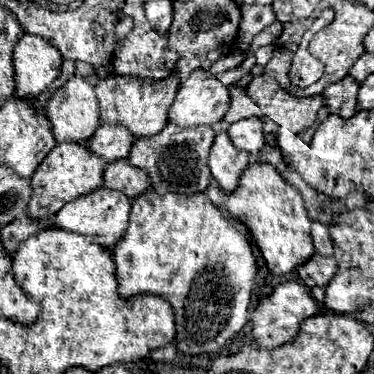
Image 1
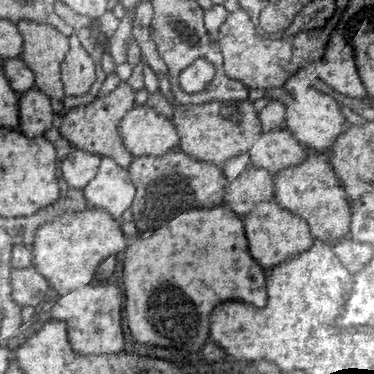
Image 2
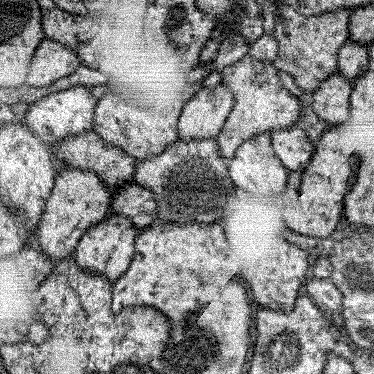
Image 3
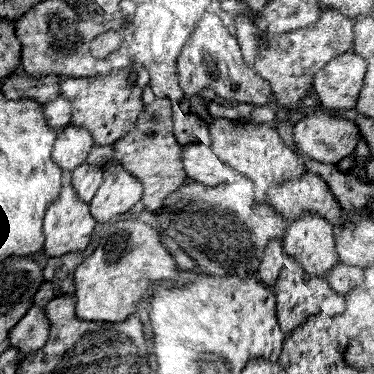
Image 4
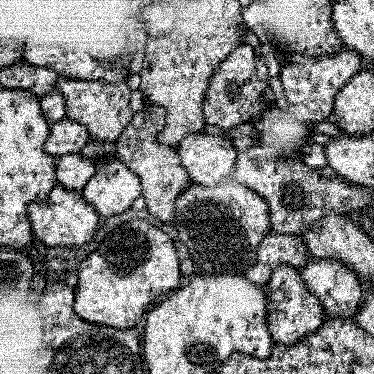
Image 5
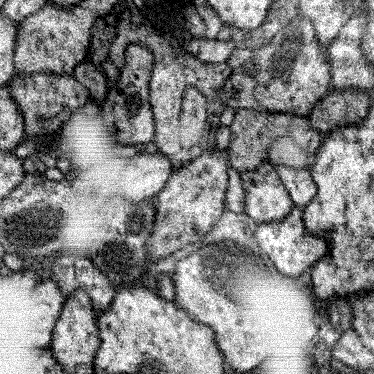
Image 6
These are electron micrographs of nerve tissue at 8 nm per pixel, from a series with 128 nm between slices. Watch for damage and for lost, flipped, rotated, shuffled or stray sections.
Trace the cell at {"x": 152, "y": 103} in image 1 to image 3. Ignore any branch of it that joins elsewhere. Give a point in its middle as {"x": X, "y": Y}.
{"x": 140, "y": 133}

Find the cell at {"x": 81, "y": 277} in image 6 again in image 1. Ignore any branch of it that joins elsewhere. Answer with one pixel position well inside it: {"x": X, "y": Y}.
{"x": 119, "y": 176}

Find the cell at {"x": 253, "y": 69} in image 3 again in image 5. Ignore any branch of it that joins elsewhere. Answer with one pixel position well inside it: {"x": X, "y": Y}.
{"x": 163, "y": 177}

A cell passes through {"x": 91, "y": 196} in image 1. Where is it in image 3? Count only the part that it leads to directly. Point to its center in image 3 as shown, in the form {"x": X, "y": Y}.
{"x": 108, "y": 248}

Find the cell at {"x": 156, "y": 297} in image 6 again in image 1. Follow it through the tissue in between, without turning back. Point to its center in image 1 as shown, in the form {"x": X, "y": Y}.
{"x": 205, "y": 267}

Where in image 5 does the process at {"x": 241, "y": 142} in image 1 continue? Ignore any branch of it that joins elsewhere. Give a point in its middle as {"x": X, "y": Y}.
{"x": 74, "y": 171}

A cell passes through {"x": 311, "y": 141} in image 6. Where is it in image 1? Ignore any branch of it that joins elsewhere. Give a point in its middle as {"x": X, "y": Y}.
{"x": 367, "y": 63}

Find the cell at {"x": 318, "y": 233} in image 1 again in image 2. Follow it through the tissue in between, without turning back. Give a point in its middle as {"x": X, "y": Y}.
{"x": 22, "y": 255}

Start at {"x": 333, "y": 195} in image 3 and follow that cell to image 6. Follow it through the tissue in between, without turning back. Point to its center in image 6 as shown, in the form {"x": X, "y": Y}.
{"x": 289, "y": 245}

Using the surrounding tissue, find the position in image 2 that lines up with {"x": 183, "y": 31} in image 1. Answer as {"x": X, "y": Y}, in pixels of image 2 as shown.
{"x": 191, "y": 28}

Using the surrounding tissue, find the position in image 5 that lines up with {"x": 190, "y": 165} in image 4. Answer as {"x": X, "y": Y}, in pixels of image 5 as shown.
{"x": 179, "y": 154}

